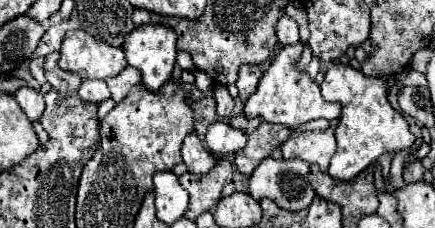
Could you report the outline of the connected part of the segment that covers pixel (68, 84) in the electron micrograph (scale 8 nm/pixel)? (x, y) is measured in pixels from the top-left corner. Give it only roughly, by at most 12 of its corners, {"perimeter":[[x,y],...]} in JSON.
{"perimeter":[[58,53],[46,55],[44,73],[52,89],[70,97],[82,79],[58,67]]}

